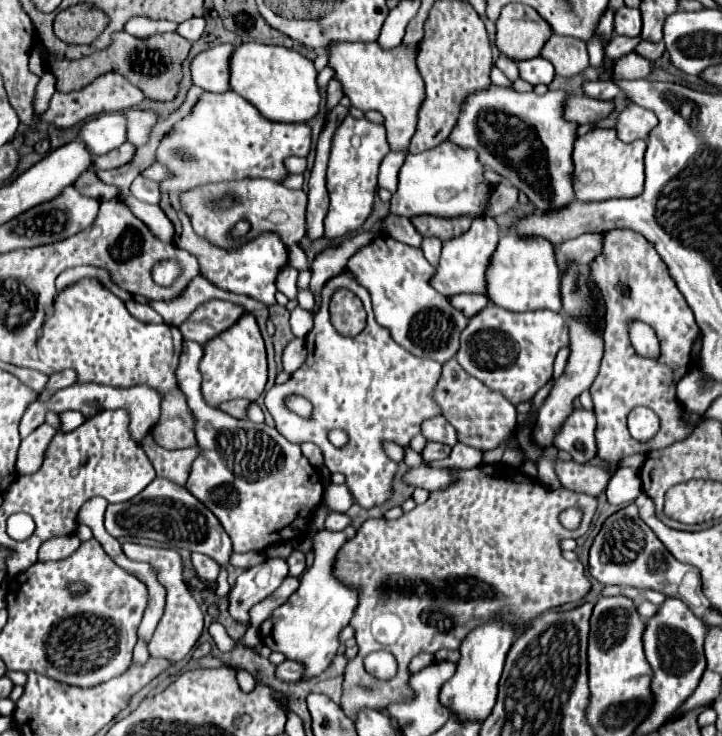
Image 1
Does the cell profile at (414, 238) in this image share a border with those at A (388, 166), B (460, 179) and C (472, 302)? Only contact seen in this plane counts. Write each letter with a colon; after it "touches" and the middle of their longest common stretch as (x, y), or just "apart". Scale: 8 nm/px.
A: apart
B: touches (400, 216)
C: apart

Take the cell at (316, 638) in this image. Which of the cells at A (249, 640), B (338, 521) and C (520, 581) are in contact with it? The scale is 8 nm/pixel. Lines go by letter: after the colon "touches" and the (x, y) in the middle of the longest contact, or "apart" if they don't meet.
A: touches (260, 634)
B: touches (339, 530)
C: touches (345, 581)

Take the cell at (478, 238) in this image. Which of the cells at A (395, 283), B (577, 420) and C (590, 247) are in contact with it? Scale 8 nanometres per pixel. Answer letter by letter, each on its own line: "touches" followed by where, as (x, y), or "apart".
A: touches (435, 288)
B: apart
C: apart

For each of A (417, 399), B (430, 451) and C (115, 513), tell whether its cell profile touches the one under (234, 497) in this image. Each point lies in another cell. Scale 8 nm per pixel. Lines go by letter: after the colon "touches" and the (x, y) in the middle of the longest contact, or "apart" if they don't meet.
A: touches (286, 437)
B: apart
C: touches (212, 514)

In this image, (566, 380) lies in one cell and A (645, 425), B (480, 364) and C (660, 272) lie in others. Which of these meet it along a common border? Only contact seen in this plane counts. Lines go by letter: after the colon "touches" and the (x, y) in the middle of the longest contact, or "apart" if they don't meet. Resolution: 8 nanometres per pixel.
A: apart
B: touches (569, 331)
C: touches (600, 362)

